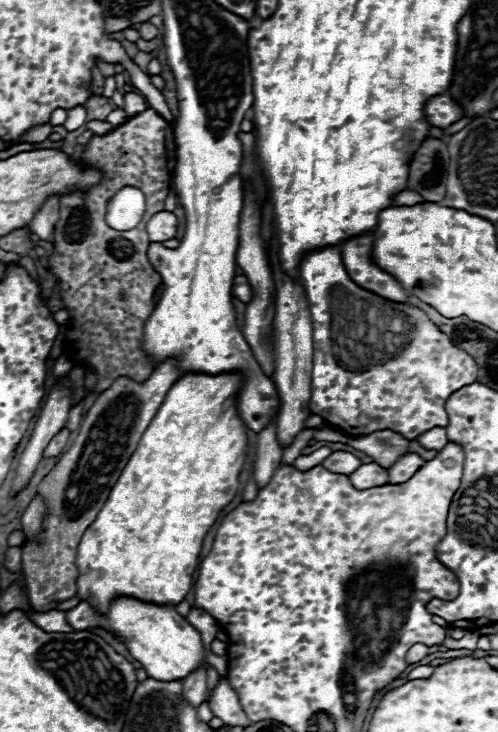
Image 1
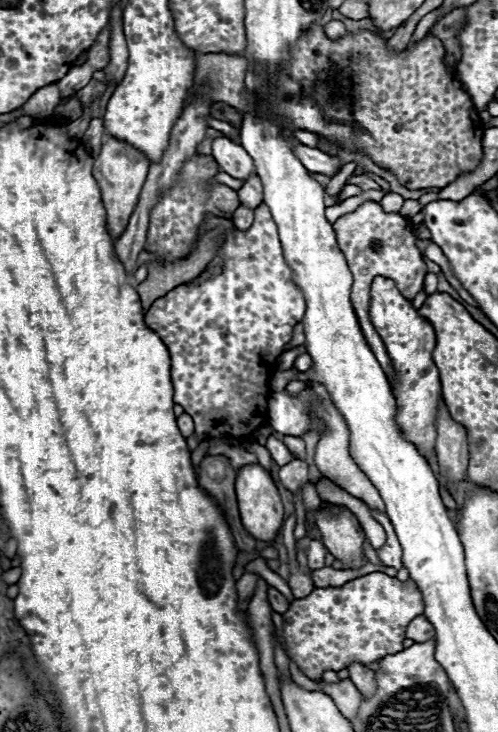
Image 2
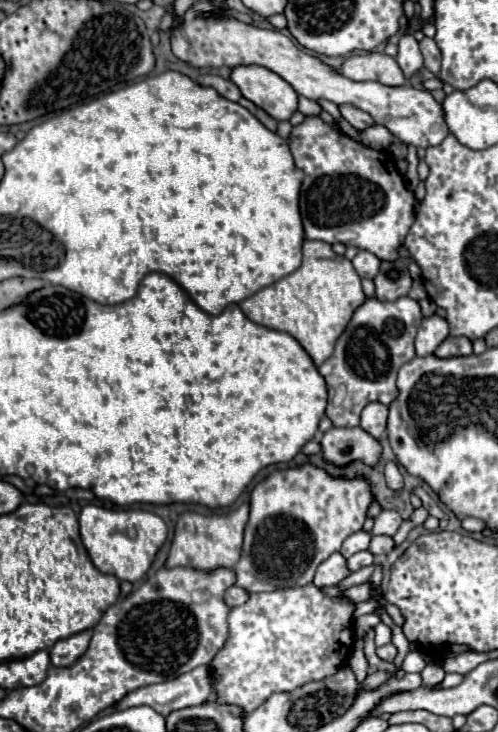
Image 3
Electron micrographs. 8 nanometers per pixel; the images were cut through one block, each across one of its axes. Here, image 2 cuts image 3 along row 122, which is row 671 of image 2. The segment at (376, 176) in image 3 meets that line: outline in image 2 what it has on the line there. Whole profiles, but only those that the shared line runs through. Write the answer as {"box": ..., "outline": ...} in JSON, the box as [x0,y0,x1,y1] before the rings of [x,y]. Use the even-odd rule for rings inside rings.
{"box":[282,572,424,680],"outline":[[[384,572],[366,574],[344,586],[314,588],[306,598],[294,600],[282,614],[284,640],[290,658],[310,680],[320,680],[326,670],[344,670],[350,664],[372,664],[386,654],[404,650],[406,626],[424,612],[424,598],[414,580],[400,582]]]}

